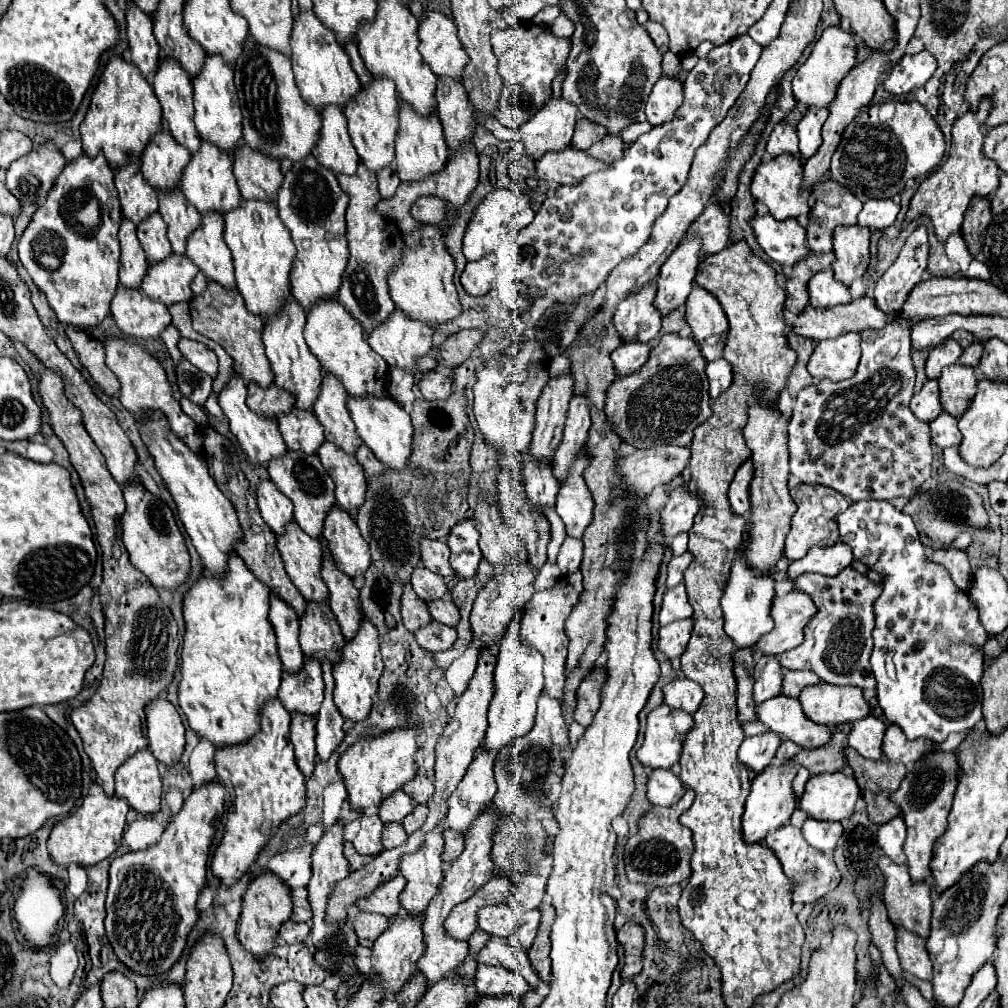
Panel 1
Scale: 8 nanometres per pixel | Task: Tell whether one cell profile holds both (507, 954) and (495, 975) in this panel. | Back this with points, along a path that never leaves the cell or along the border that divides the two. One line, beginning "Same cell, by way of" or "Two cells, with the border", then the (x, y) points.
Two cells, with the border (478, 965), (504, 966), (515, 972), (515, 974), (523, 976), (527, 980), (528, 985), (533, 987)

